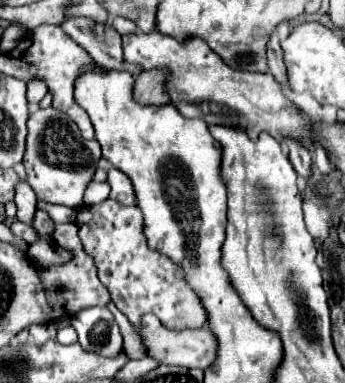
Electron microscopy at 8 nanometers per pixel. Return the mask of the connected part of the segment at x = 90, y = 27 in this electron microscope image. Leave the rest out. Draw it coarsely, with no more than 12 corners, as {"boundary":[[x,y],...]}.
{"boundary":[[64,18],[62,30],[94,62],[138,76],[120,34],[92,18]]}

